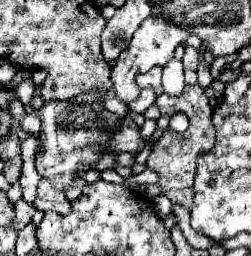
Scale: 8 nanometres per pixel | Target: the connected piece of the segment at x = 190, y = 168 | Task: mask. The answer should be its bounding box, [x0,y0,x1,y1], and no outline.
[147,84,215,208]

